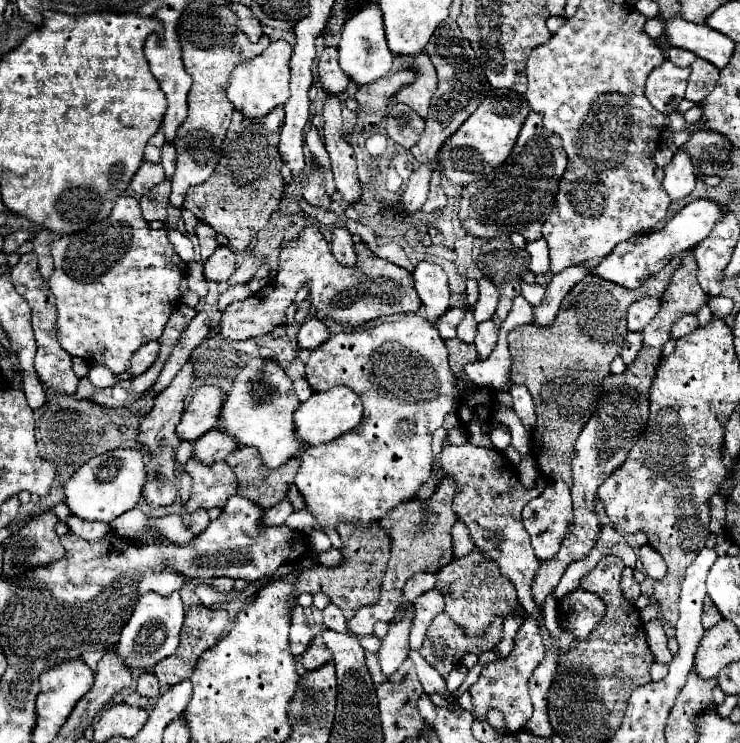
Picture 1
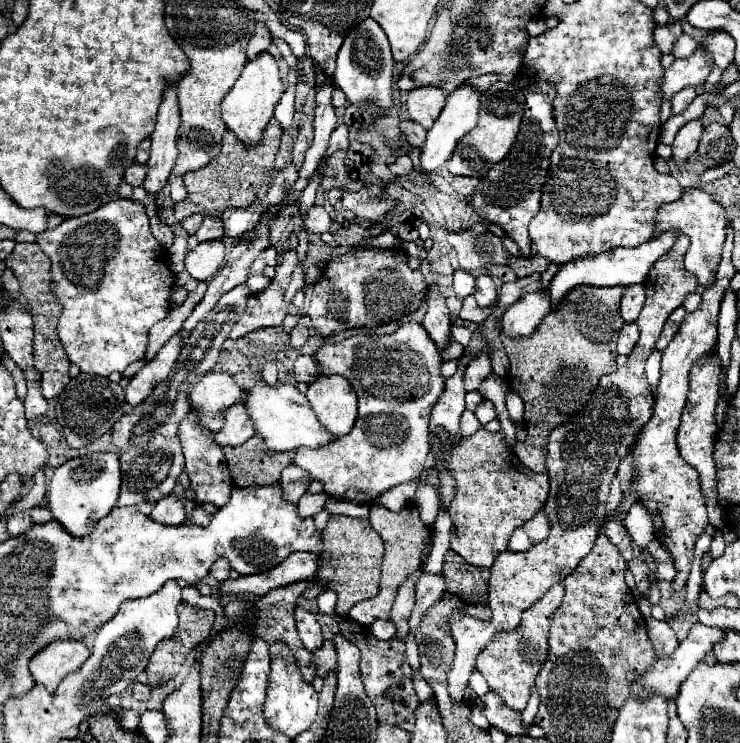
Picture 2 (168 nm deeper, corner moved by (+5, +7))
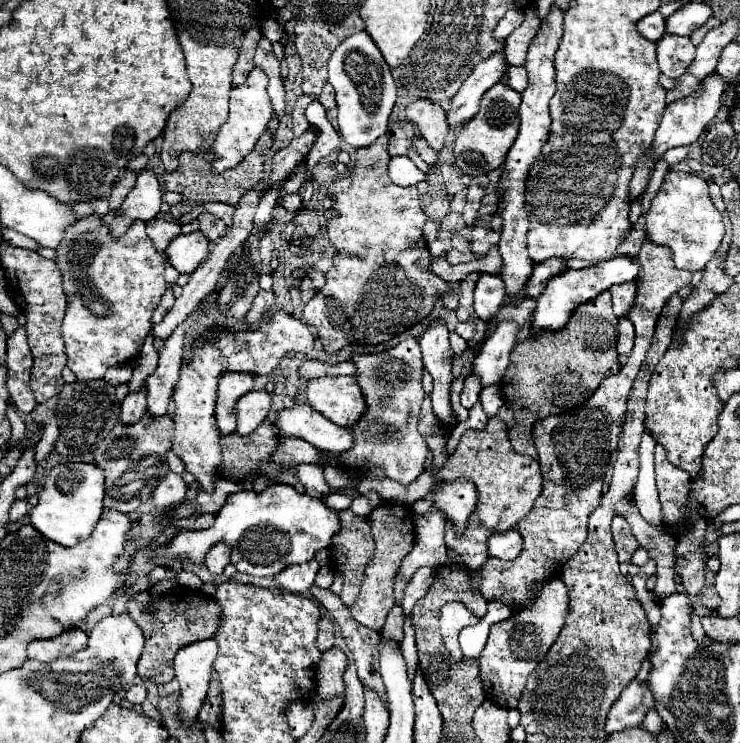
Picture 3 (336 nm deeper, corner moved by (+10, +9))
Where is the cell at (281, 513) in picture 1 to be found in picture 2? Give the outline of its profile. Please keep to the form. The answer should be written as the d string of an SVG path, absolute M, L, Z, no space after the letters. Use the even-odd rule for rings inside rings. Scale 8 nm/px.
M295 465L285 467L285 471L281 473L281 489L283 489L283 499L289 503L297 503L299 497L305 493L305 487L309 487L313 479L309 479L309 475L305 475L305 471L301 471Z

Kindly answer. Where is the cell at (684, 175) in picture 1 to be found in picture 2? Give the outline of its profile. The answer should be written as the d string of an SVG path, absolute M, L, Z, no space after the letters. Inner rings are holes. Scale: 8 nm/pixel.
M693 119L693 121L685 123L685 125L677 131L677 137L675 137L673 145L671 145L671 149L673 149L671 161L673 161L675 165L683 165L683 163L689 161L689 157L695 153L697 145L699 145L701 131L703 131L701 119Z

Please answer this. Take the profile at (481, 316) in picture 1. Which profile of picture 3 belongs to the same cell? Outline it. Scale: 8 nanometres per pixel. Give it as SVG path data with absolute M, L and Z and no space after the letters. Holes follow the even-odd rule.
M482 273L480 281L474 289L474 311L480 319L490 321L496 319L500 307L506 303L504 283L500 281L500 275L488 275Z

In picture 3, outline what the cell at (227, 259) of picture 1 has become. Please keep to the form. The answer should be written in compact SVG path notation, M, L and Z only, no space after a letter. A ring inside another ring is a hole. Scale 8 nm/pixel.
M202 231L174 237L166 247L166 257L178 273L192 273L208 255L208 239Z

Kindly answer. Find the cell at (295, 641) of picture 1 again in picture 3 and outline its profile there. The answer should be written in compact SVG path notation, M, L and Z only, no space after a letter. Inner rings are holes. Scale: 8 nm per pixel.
M328 617L320 619L316 643L318 643L318 649L320 649L320 651L328 651L328 649L332 649L332 647L336 645L336 633L334 633L334 623L332 623L332 619L328 619Z

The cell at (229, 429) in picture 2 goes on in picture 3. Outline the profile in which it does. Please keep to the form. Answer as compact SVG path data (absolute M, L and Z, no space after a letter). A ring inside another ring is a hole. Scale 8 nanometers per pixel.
M250 391L244 397L240 397L236 405L236 419L238 427L236 433L248 435L252 433L272 409L272 395L268 391Z

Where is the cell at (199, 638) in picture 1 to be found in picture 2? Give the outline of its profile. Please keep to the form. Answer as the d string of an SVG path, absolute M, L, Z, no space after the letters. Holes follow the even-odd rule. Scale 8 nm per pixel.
M179 603L177 613L179 613L179 627L177 627L175 635L173 635L171 639L161 641L161 643L157 645L157 649L153 651L153 655L151 655L151 659L149 659L149 665L147 665L147 669L145 669L151 687L159 687L159 685L167 683L169 679L173 679L173 677L179 673L181 665L185 663L187 655L189 655L199 643L203 643L203 641L209 637L211 629L213 629L213 623L215 623L215 613L213 613L211 609L197 609L197 607L189 607L187 603Z

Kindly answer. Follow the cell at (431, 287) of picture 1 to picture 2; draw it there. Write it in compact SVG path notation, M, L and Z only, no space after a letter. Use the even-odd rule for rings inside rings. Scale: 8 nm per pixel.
M437 285L427 287L427 311L423 327L427 329L429 337L437 343L439 349L443 349L451 337L451 319L449 309L445 305L445 297L437 289Z

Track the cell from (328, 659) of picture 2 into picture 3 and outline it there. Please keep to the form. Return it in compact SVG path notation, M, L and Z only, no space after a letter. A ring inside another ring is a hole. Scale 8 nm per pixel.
M330 649L322 653L320 665L316 669L316 689L320 699L332 699L344 693L344 673L348 667L348 659L344 651Z

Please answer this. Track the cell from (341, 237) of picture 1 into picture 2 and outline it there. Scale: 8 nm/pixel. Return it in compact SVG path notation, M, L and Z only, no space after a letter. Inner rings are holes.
M315 205L315 207L311 207L311 209L307 211L307 215L305 215L305 225L307 225L307 229L309 229L311 233L321 235L321 233L327 233L327 231L331 229L333 219L329 217L329 213L327 213L323 207Z

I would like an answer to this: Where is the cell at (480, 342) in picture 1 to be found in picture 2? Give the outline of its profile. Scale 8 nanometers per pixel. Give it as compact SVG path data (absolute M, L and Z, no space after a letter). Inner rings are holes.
M485 351L469 353L467 357L469 357L469 363L463 375L463 385L465 385L465 391L477 391L481 381L491 373L491 361Z

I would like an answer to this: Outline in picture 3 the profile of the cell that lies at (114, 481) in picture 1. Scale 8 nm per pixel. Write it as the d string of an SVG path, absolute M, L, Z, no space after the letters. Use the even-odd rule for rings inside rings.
M92 463L56 465L44 483L44 489L40 491L38 505L32 507L28 513L28 523L46 539L64 547L74 547L76 543L84 541L96 527L102 515L102 499L104 473L100 473L96 465Z

